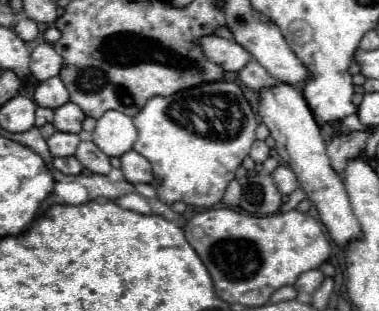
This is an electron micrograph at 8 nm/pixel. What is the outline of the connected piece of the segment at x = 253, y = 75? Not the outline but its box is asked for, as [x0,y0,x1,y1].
[239,60,277,92]

